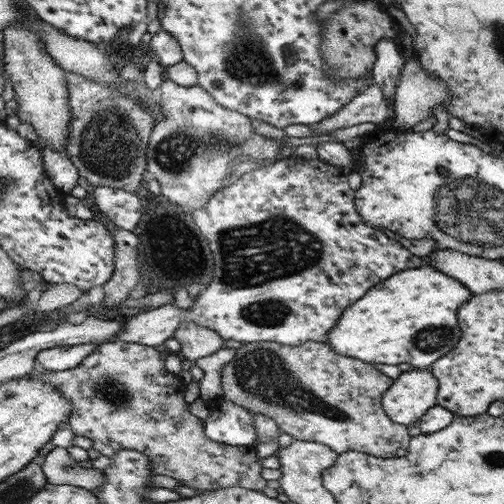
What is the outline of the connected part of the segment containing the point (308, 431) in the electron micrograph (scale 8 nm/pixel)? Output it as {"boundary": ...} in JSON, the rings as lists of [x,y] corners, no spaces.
{"boundary":[[[312,340],[300,346],[279,342],[244,343],[237,348],[233,361],[222,369],[222,398],[244,407],[252,414],[263,414],[274,420],[281,433],[290,434],[296,441],[324,443],[337,454],[346,451],[364,451],[380,458],[398,458],[410,451],[412,432],[406,425],[396,423],[383,409],[383,394],[394,384],[372,363],[348,358],[337,353],[328,343]]]}

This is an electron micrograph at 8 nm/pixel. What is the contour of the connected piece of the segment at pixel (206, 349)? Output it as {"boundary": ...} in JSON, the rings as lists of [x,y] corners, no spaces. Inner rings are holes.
{"boundary":[[[183,322],[179,325],[174,338],[180,342],[179,355],[184,360],[198,361],[223,348],[223,338],[213,330],[195,322]]]}

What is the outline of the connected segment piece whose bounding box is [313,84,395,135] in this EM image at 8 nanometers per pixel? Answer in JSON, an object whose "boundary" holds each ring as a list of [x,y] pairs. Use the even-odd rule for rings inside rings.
{"boundary":[[[370,84],[363,92],[356,96],[352,101],[334,114],[332,118],[326,118],[324,122],[318,122],[314,125],[315,134],[327,134],[327,132],[335,132],[339,128],[348,128],[366,124],[370,128],[374,128],[395,117],[395,98],[392,100],[384,100],[379,86]]]}

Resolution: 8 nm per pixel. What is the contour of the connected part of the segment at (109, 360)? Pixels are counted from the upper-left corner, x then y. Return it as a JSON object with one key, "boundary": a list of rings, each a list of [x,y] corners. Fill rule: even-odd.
{"boundary":[[[108,341],[100,343],[90,356],[83,359],[76,368],[63,371],[40,373],[44,382],[55,386],[72,405],[65,427],[72,429],[78,436],[92,441],[94,450],[111,458],[119,450],[142,451],[153,464],[153,474],[166,475],[182,481],[182,485],[196,490],[208,491],[240,486],[248,490],[262,491],[267,479],[262,475],[254,446],[230,446],[216,442],[205,434],[205,424],[196,418],[184,400],[184,384],[164,368],[164,360],[158,350],[140,343]]]}

